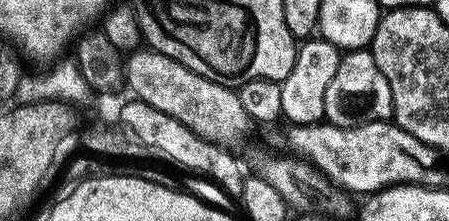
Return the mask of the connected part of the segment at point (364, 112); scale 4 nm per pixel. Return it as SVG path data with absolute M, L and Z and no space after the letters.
M369 49L351 50L342 54L336 76L324 92L325 121L332 126L363 126L365 122L389 122L394 116L392 88L384 80L384 72L376 68L376 60Z

